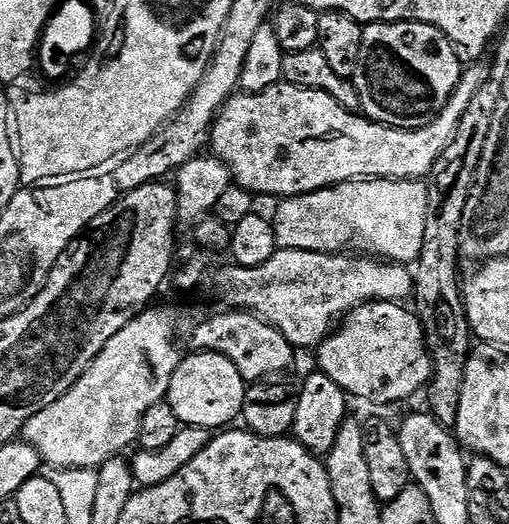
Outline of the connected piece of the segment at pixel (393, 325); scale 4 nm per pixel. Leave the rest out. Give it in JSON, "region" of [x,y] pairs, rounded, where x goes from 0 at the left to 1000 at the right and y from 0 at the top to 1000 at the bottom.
{"region":[[[737,573],[729,580],[711,580],[695,588],[650,639],[635,647],[623,666],[627,677],[625,708],[637,710],[684,758],[723,763],[729,771],[776,771],[782,763],[800,763],[833,746],[851,716],[847,666],[839,660],[839,641],[831,618],[806,586],[774,573]]]}

